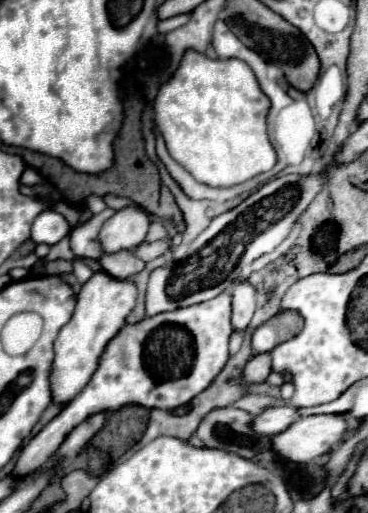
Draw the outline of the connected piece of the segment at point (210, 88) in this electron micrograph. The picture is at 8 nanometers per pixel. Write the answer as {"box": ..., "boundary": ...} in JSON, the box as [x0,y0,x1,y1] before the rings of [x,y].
{"box":[154,51,276,187],"boundary":[[[188,51],[174,77],[160,87],[154,111],[156,127],[164,135],[170,155],[194,175],[198,183],[208,187],[234,187],[276,165],[276,151],[268,139],[266,115],[270,99],[262,93],[254,71],[240,59],[210,59],[202,53]]]}

